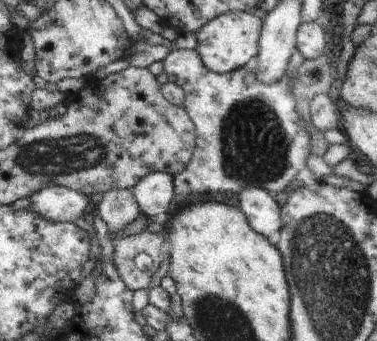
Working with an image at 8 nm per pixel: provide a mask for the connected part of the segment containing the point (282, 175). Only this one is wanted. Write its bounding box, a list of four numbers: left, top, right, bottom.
[163,50,310,205]

